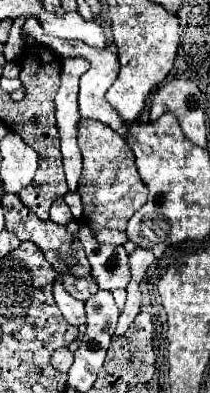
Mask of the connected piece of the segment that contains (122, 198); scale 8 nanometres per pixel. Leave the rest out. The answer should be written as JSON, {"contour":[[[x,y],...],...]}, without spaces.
{"contour":[[[83,119],[79,125],[79,147],[83,153],[83,173],[79,179],[79,195],[83,199],[83,207],[85,207],[85,221],[95,227],[95,231],[109,227],[109,229],[119,229],[125,231],[129,217],[147,201],[147,193],[149,189],[143,185],[137,167],[135,167],[135,155],[131,153],[131,147],[125,143],[125,139],[113,131],[109,125],[99,123],[95,119]]]}

